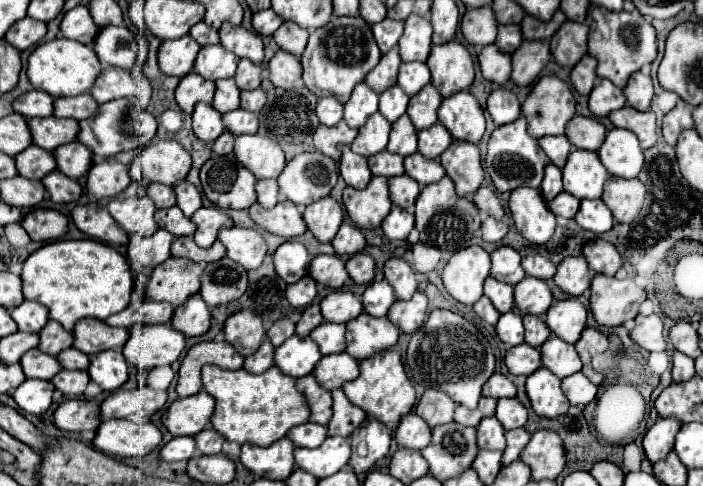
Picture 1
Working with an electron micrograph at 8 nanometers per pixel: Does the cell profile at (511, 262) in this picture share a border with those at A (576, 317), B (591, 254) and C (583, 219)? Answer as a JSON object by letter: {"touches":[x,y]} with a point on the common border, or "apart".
{"A":"apart","B":"apart","C":"apart"}

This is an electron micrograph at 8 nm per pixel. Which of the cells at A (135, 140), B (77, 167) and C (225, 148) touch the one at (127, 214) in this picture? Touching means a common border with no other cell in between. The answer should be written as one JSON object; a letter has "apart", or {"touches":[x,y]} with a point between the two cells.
{"A":"apart","B":"apart","C":"apart"}

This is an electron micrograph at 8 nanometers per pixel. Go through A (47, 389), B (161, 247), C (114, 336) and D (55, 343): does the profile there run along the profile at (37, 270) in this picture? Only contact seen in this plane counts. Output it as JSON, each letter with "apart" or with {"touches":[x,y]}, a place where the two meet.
{"A":"apart","B":{"touches":[129,264]},"C":{"touches":[87,317]},"D":{"touches":[60,324]}}

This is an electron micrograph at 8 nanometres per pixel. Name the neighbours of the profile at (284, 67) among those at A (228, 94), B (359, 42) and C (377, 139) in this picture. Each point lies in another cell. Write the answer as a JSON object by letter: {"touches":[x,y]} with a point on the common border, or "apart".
{"A":"apart","B":{"touches":[301,68]},"C":"apart"}

